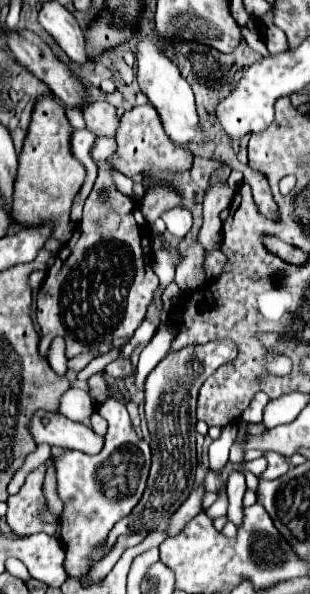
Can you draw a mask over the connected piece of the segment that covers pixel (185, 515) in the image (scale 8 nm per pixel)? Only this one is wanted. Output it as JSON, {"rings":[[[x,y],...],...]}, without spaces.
{"rings":[[[198,487],[198,489],[192,491],[192,495],[184,501],[184,505],[172,515],[172,521],[170,521],[170,527],[168,527],[168,533],[170,533],[170,535],[178,535],[178,533],[182,531],[182,527],[184,527],[194,515],[198,515],[198,513],[202,511],[202,507],[200,507],[202,497],[204,497],[202,487]]]}

